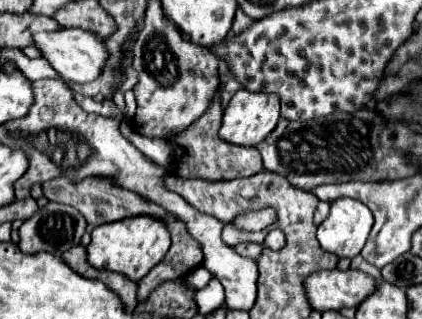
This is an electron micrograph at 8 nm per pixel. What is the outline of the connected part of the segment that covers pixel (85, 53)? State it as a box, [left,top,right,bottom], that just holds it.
[35,29,109,83]

